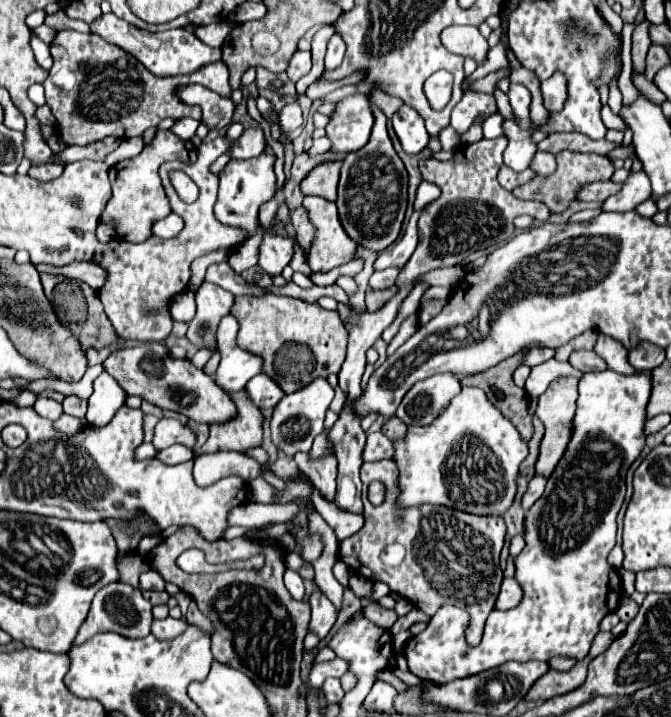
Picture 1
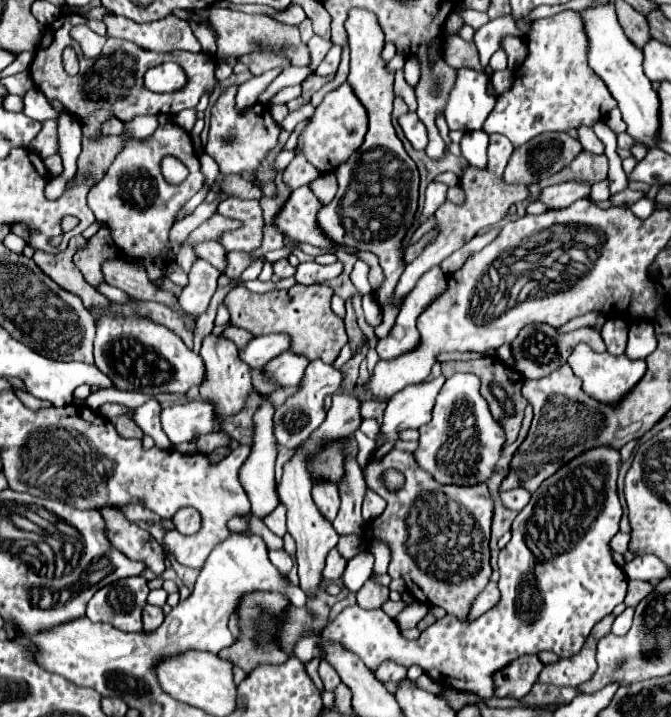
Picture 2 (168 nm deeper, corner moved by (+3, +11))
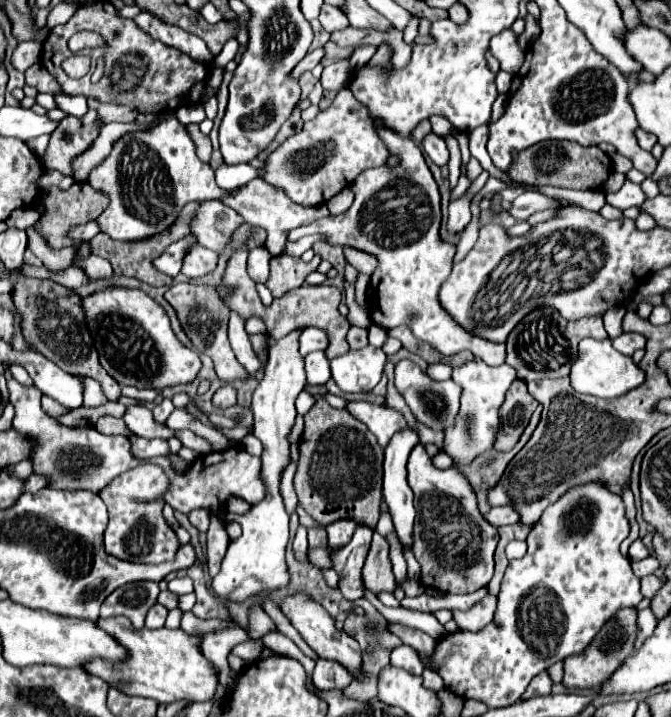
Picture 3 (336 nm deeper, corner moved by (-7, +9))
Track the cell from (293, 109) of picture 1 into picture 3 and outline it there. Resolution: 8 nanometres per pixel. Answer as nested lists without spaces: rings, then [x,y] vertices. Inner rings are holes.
[[[324,4],[324,6],[322,6],[322,12],[320,12],[318,20],[320,20],[320,24],[322,24],[324,30],[328,30],[328,32],[342,30],[342,28],[348,26],[346,14],[344,14],[340,8],[330,6],[330,4]]]

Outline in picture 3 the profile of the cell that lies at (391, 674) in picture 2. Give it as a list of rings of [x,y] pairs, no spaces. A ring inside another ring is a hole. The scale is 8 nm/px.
[[[404,644],[402,646],[396,646],[392,650],[390,664],[396,666],[396,668],[404,668],[404,670],[416,674],[416,676],[420,676],[422,670],[424,670],[424,664],[420,662],[418,652],[414,648],[410,648],[410,646],[404,646]]]

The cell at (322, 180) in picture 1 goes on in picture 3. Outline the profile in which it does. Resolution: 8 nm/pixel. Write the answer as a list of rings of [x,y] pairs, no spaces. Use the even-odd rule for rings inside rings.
[[[346,188],[338,196],[334,196],[334,200],[330,200],[330,204],[326,204],[326,206],[328,206],[330,214],[342,214],[352,206],[352,202],[354,202],[354,192],[350,188]]]

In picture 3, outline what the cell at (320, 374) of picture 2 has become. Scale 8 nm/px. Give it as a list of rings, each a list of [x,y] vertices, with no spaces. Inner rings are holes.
[[[366,346],[332,360],[332,378],[344,392],[370,392],[382,378],[388,356],[384,350]]]

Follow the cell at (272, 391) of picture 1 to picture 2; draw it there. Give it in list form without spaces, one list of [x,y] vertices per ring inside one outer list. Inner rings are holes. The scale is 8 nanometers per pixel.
[[[282,352],[280,356],[272,358],[268,364],[262,366],[262,376],[274,380],[280,386],[296,388],[300,378],[304,376],[306,366],[308,366],[308,360],[304,356],[296,356],[292,352]]]

